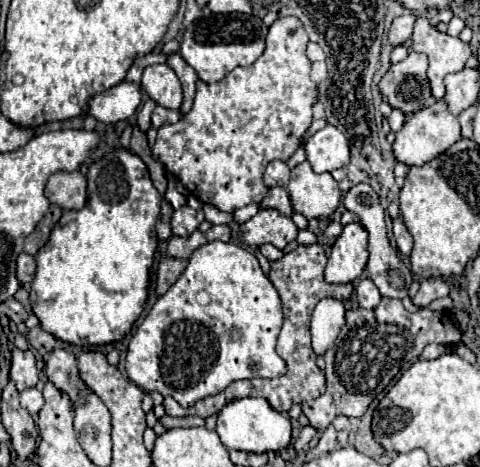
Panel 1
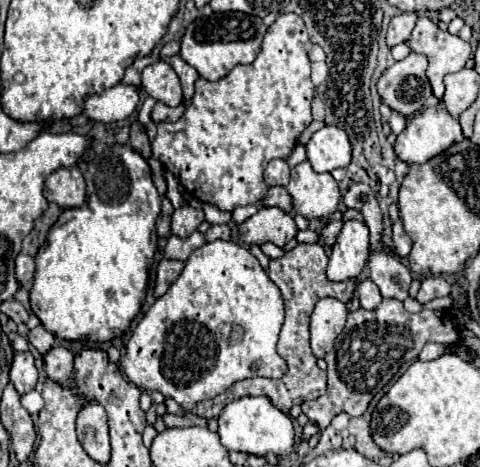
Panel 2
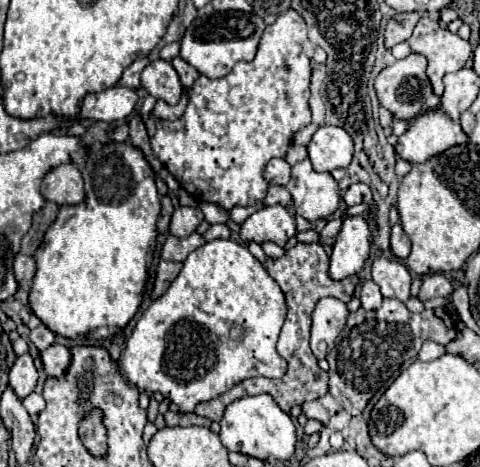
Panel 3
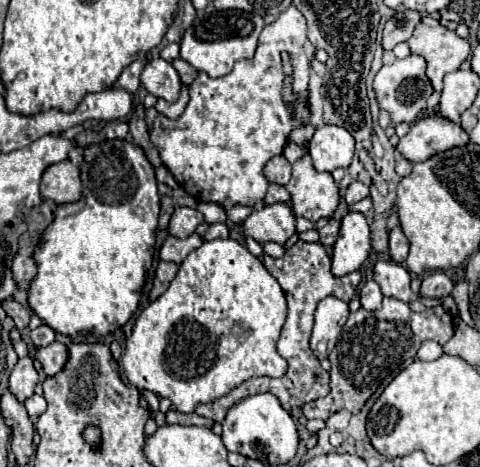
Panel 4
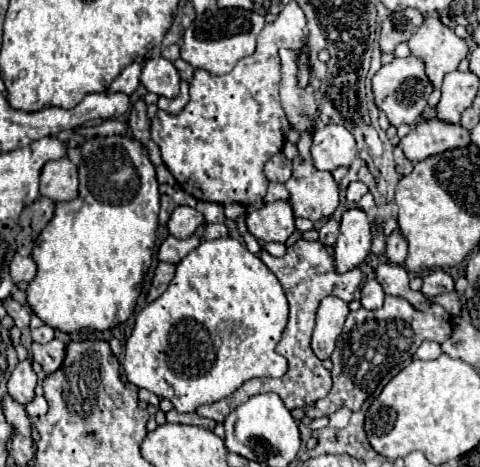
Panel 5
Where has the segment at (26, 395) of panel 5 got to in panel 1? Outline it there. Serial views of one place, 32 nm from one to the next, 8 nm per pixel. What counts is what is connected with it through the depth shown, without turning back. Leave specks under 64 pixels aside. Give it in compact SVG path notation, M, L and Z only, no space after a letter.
M18 348L12 350L10 378L16 382L18 392L36 386L38 370L36 370L36 358L30 350L18 350Z

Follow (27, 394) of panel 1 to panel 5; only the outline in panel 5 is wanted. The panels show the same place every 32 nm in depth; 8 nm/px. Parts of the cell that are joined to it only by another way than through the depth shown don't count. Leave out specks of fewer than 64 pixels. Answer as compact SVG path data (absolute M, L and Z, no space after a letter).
M36 396L28 406L26 406L26 412L30 418L38 418L42 414L48 412L48 404L46 404L46 398L44 396Z

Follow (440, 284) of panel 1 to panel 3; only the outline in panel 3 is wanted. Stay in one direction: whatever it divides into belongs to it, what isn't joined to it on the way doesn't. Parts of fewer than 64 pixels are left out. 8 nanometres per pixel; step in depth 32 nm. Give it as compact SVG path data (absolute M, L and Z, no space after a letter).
M430 274L424 278L422 282L422 288L420 288L420 294L418 298L420 300L428 300L428 298L434 298L434 296L444 296L448 298L452 294L452 284L450 280L444 276L444 274Z

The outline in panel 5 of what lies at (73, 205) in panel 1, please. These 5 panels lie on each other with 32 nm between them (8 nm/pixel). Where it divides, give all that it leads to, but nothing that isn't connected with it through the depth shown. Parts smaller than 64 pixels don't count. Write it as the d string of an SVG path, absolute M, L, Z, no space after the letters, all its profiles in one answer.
M68 158L50 160L40 172L40 194L64 202L78 196L78 170Z

